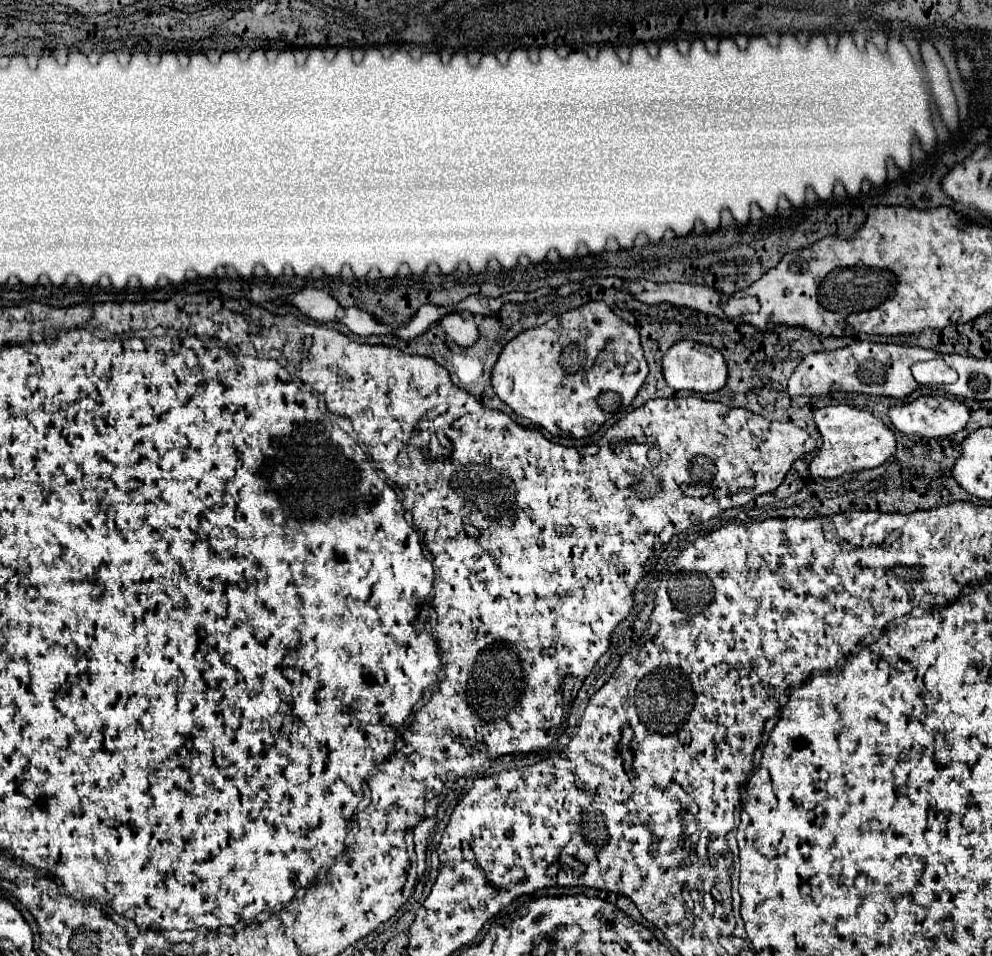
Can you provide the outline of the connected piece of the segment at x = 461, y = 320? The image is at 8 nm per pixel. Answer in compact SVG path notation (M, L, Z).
M448 313L440 319L440 327L446 335L450 335L458 345L468 347L478 339L478 329L474 323L474 315L464 313Z

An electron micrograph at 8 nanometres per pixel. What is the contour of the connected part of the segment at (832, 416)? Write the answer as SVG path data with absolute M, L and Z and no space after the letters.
M830 405L814 411L814 421L822 435L822 447L808 465L812 477L832 479L852 471L874 469L882 465L896 449L894 433L882 421L878 421L870 411L860 411L850 405Z

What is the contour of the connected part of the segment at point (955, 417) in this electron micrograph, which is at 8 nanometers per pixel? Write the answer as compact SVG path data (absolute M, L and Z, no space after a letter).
M922 395L912 403L890 407L888 417L904 435L948 437L966 427L970 411L958 399Z

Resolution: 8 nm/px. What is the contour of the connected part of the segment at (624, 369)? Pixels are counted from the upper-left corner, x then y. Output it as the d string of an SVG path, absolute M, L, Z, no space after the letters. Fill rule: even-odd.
M588 301L582 307L564 311L562 315L556 315L556 319L522 331L516 339L508 341L492 369L492 387L500 401L512 407L514 413L544 427L548 433L562 437L588 437L594 435L612 415L632 403L646 375L648 365L642 357L638 331L622 321L604 301ZM612 341L616 341L616 361L596 365L600 351L610 349Z

